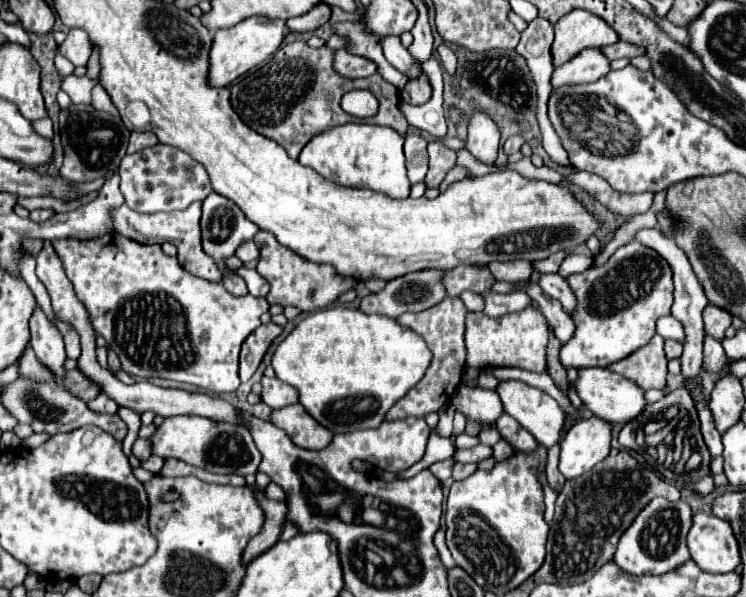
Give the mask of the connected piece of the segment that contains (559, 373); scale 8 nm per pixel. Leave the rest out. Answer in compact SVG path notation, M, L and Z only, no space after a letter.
M550 332L550 340L548 340L548 348L546 348L546 372L550 374L550 378L554 380L554 384L568 394L568 376L566 376L566 368L560 364L558 360L558 350L560 350L560 342L554 336L554 332Z

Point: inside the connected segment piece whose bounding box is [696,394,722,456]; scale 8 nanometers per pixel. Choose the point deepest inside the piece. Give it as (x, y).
(711, 437)

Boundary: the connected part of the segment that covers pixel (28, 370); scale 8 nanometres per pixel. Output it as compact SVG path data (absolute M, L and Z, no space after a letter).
M26 348L24 354L22 354L22 358L20 358L20 374L34 376L38 380L50 378L50 372L42 370L42 366L38 366L38 360L34 358L34 354L30 354L30 348Z

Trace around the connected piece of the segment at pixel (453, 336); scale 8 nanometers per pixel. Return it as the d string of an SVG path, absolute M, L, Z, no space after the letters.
M444 298L440 304L424 310L424 312L406 312L398 318L398 324L412 328L416 334L420 334L432 352L430 366L424 374L424 378L414 386L404 398L400 398L388 412L386 420L394 418L406 418L406 416L426 416L430 412L438 412L454 394L454 390L460 386L462 368L466 364L466 352L464 352L464 318L466 318L466 306L460 298Z

